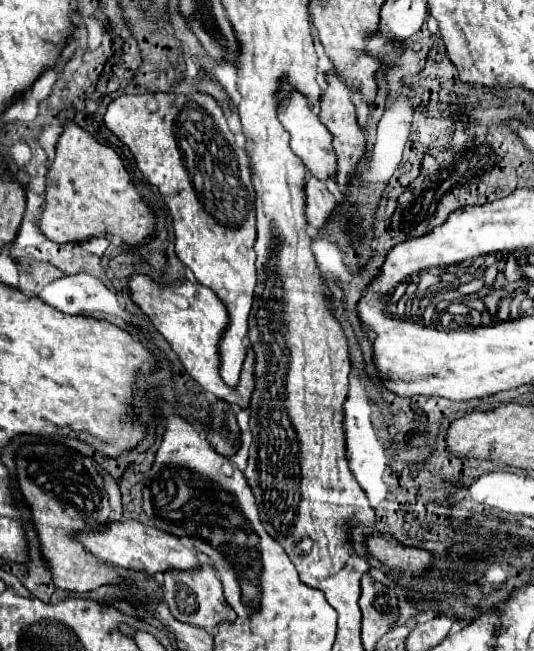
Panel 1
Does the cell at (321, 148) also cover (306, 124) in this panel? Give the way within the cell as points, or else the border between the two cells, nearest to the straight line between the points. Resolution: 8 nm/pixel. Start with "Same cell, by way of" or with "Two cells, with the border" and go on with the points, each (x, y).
Same cell, by way of (319, 134)

